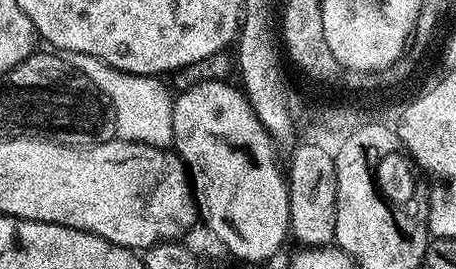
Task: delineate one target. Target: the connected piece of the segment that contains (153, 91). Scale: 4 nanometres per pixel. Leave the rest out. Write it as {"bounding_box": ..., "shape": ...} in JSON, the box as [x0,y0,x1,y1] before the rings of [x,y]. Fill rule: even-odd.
{"bounding_box":[66,52,174,148],"shape":[[[69,52],[66,56],[67,63],[81,76],[90,78],[94,86],[101,92],[105,101],[110,102],[110,112],[114,117],[115,135],[122,140],[129,140],[135,144],[149,144],[155,148],[168,148],[172,144],[174,126],[172,125],[172,102],[173,93],[168,93],[168,88],[163,84],[163,79],[155,76],[135,76],[129,72],[120,72],[116,68],[110,67],[105,60],[94,58],[90,54],[78,54]]]}

